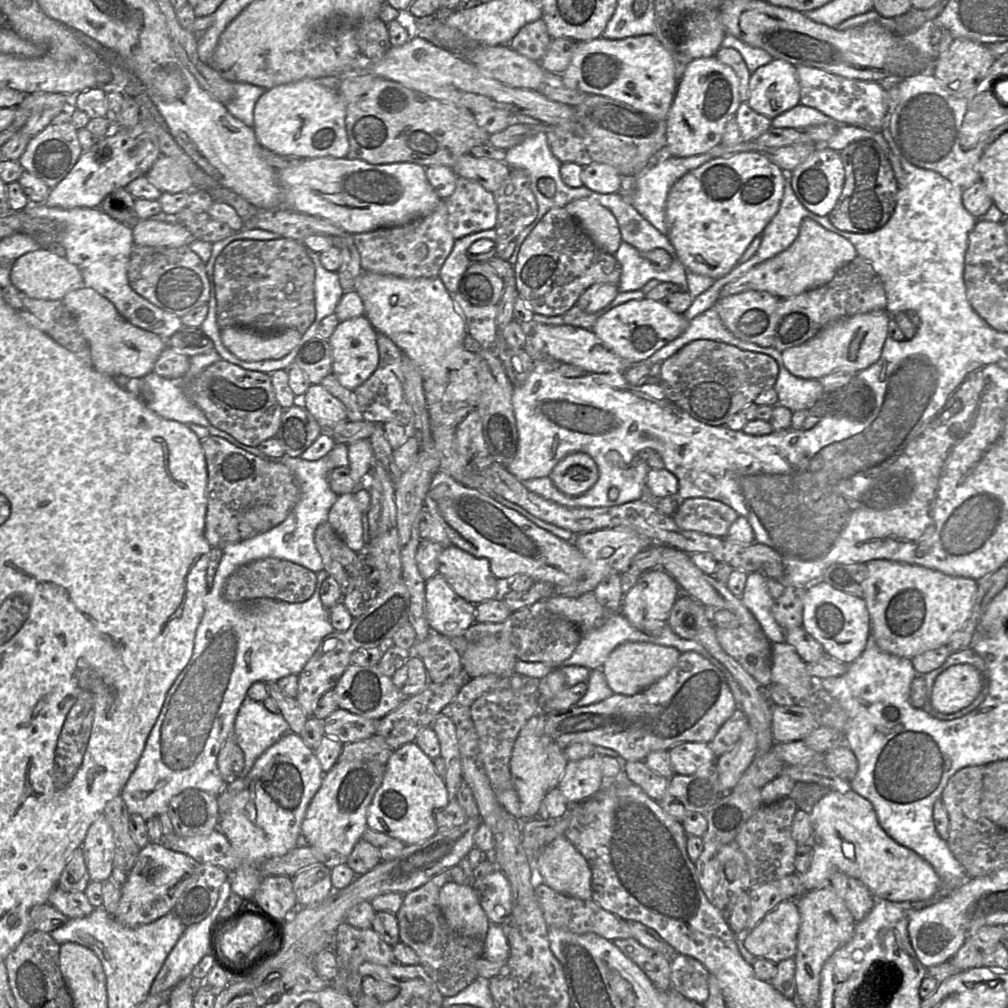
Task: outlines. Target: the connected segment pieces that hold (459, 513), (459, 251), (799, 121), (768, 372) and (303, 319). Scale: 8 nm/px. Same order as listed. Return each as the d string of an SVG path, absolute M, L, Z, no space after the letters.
M439 470L433 477L425 498L424 508L444 527L452 545L478 558L489 561L490 570L500 583L506 583L517 575L526 575L534 582L569 585L584 575L586 560L572 543L547 532L530 520L495 501L485 493L457 482L446 472Z
M495 228L455 239L453 248L438 274L438 277L442 280L449 293L455 293L458 291L459 282L471 263L466 255L467 249L473 242L479 239L490 239L495 242Z
M798 104L771 119L771 127L773 128L805 129L810 126L821 124L832 124L837 126L837 128L844 125L836 122L834 119L818 110L802 104Z
M714 340L692 341L657 366L659 385L666 397L694 419L711 426L724 426L733 414L753 403L765 389L772 388L777 380L779 368L769 355L747 350Z
M282 237L275 240L265 241L251 239L233 241L221 251L214 264L217 323L221 329L227 327L243 327L265 334L277 333L286 329L295 329L303 335L315 320L316 310L314 281L315 267L311 258L309 257L307 248L301 241Z

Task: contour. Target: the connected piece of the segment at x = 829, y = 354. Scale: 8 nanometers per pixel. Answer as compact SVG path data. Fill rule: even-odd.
M887 311L856 315L832 323L801 345L781 352L786 369L803 379L820 379L833 371L858 373L877 362L888 337L891 315Z

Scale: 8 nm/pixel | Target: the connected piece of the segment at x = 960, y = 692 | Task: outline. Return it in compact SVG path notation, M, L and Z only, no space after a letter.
M957 664L943 671L935 680L930 701L935 710L952 714L969 706L983 689L979 670L971 664Z

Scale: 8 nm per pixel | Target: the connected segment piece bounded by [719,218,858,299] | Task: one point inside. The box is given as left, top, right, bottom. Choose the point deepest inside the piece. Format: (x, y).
(813, 259)

